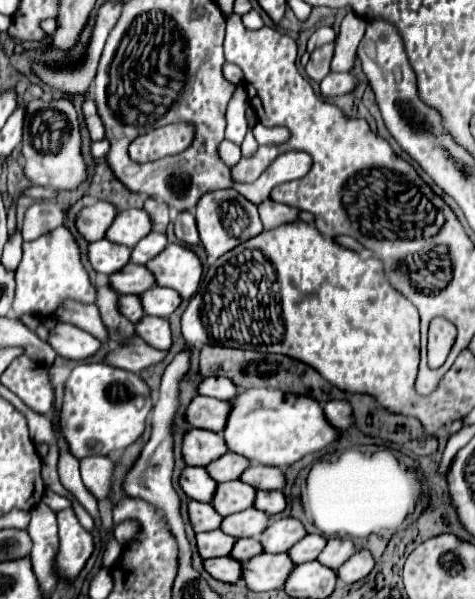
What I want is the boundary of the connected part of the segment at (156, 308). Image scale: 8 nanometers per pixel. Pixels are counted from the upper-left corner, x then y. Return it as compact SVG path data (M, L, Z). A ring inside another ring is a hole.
M152 286L152 288L148 288L148 292L140 294L140 302L142 302L144 314L168 318L180 306L182 298L178 296L176 290L162 288L162 286Z

